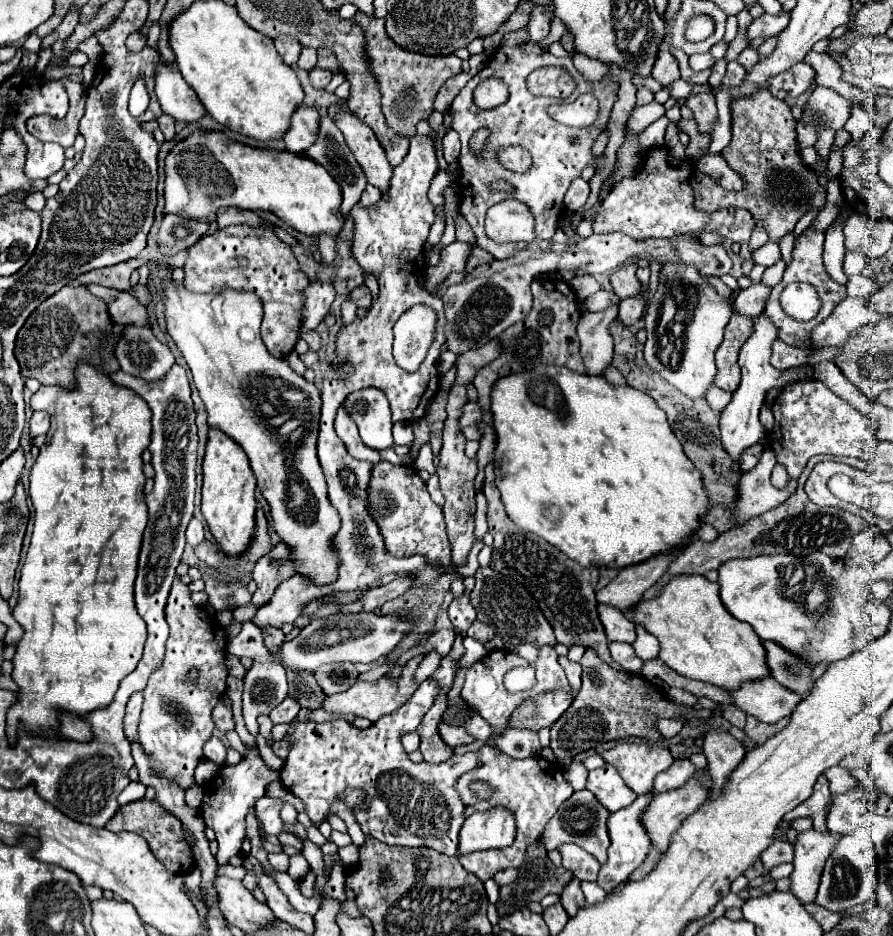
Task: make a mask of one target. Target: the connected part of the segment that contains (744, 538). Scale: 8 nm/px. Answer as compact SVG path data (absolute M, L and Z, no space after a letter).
M810 462L804 468L800 480L798 480L798 490L780 506L776 506L774 510L752 518L750 522L746 522L744 526L732 528L724 534L720 534L714 542L702 542L700 538L692 540L690 546L682 552L682 556L678 556L666 576L660 578L660 582L656 582L652 588L648 588L648 592L644 592L644 598L654 596L664 582L668 582L672 576L678 574L704 574L708 570L718 570L720 564L724 564L726 560L732 558L750 558L750 556L762 556L762 554L792 554L792 556L808 556L812 552L824 552L830 558L844 558L848 554L850 542L854 538L856 532L866 530L866 522L862 518L856 518L854 514L842 510L842 508L822 508L818 504L814 504L808 494L804 492L804 482L810 476Z

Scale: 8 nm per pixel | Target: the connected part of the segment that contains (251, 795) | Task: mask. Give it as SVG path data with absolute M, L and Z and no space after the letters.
M258 746L246 748L246 754L238 764L222 766L216 770L214 778L210 778L210 784L204 790L204 802L200 806L200 814L206 826L210 826L216 832L216 840L220 844L216 854L218 864L228 864L228 858L240 852L244 840L244 818L250 812L250 808L254 808L256 800L264 796L266 784L274 780L280 780L280 776L262 762Z

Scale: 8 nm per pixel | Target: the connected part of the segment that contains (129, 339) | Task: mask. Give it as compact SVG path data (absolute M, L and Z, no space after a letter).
M128 326L114 354L126 374L146 382L160 380L174 366L172 352L150 328Z

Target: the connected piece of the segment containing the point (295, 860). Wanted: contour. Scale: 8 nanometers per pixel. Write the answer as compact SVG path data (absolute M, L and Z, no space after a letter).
M292 856L290 858L290 868L288 868L288 874L292 876L292 880L294 882L300 882L306 874L308 874L308 870L310 870L310 864L306 862L306 858L304 856Z

